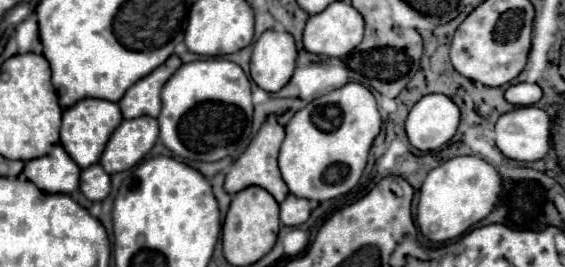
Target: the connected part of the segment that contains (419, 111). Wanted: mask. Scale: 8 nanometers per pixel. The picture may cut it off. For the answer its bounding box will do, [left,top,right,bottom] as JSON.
[406,94,460,152]

